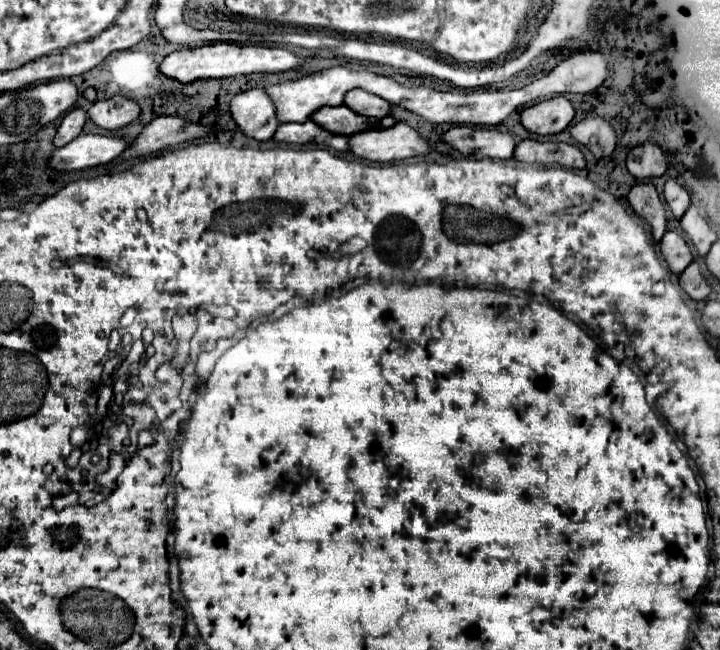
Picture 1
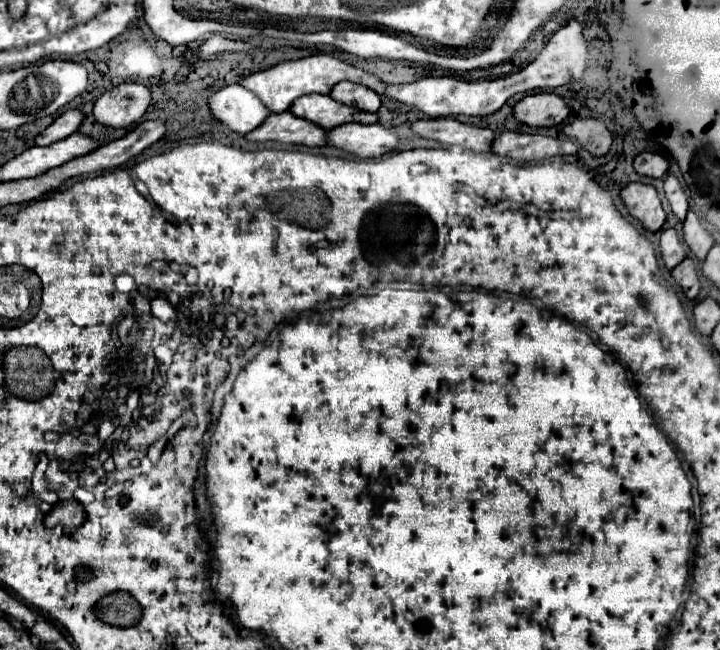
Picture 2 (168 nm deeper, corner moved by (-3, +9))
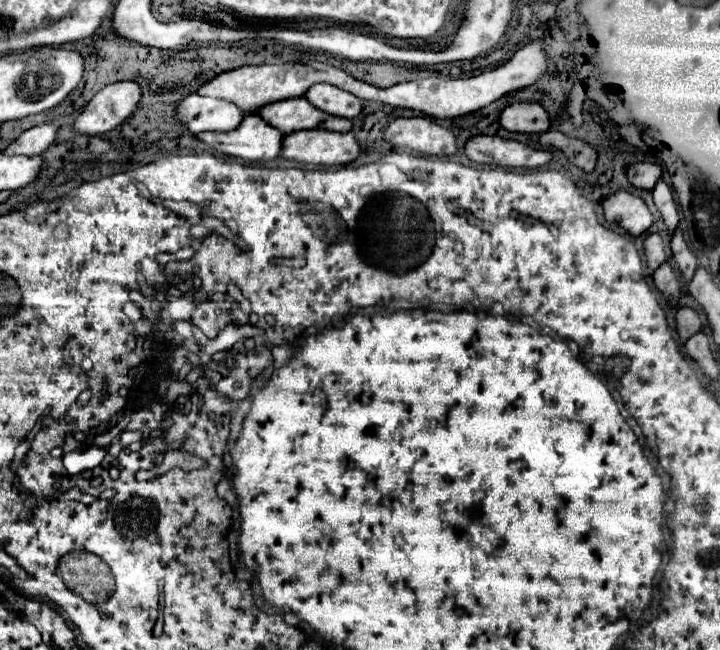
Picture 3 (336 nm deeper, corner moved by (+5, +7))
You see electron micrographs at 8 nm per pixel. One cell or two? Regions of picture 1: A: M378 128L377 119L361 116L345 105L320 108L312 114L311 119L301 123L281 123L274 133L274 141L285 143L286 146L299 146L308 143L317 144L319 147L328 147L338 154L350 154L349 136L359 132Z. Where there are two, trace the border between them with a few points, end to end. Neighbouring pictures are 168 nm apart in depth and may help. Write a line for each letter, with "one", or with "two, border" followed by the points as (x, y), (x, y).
A: two, border (310, 119), (334, 133), (348, 137)

